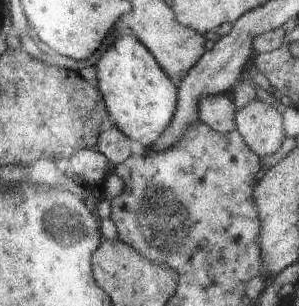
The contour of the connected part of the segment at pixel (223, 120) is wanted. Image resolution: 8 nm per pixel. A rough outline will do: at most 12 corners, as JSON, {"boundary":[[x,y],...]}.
{"boundary":[[226,95],[198,101],[198,119],[218,133],[236,130],[234,102]]}

